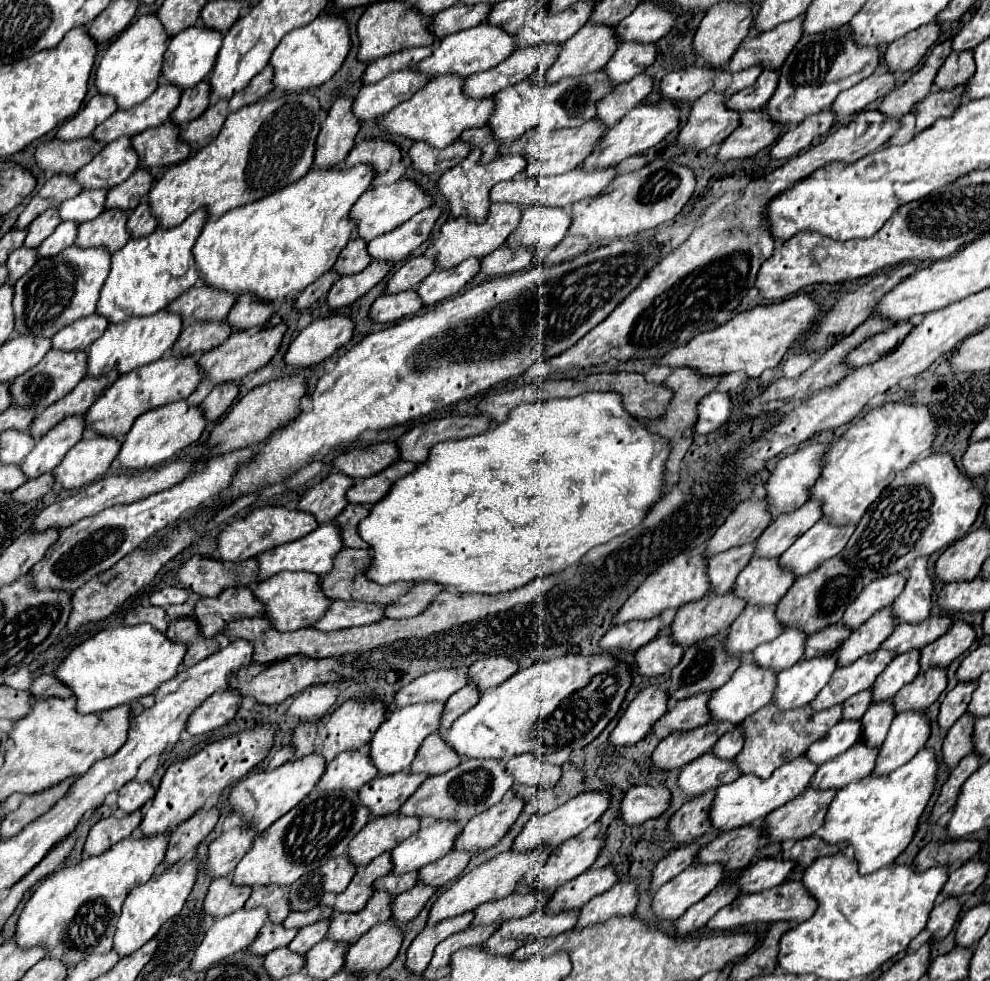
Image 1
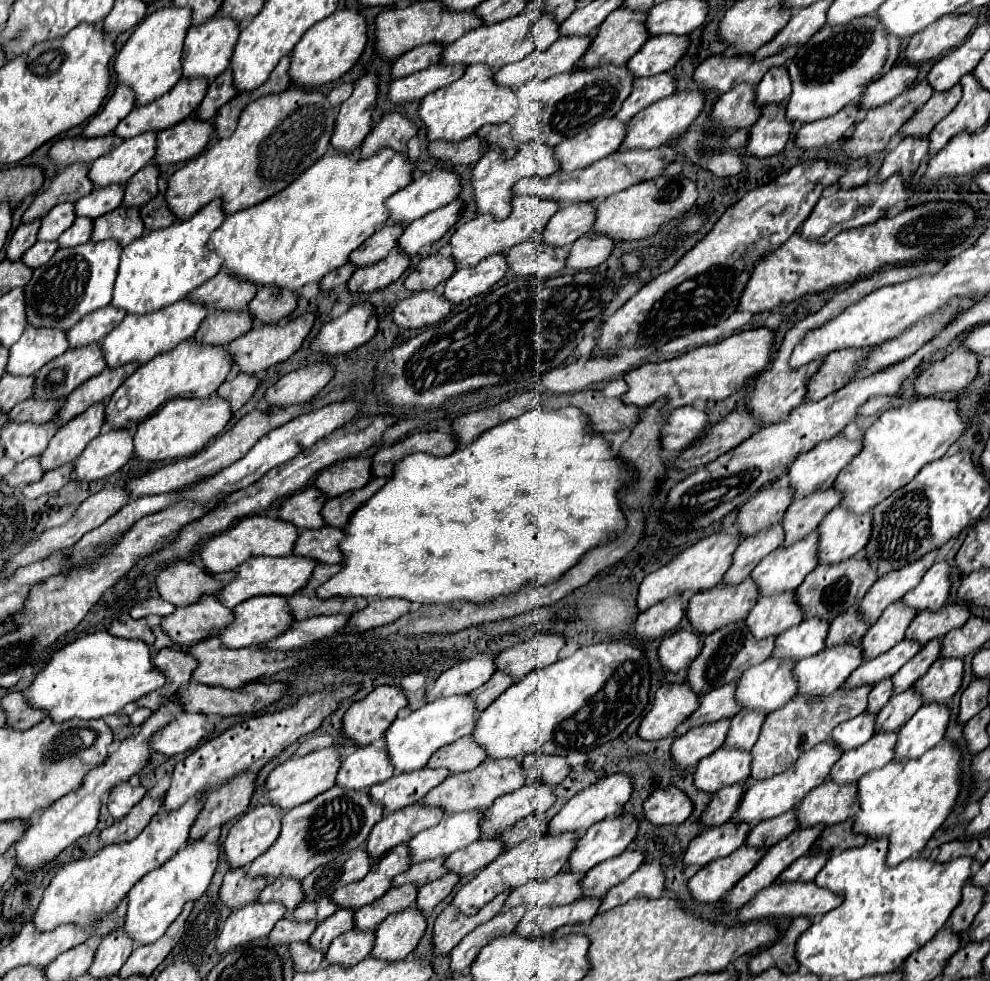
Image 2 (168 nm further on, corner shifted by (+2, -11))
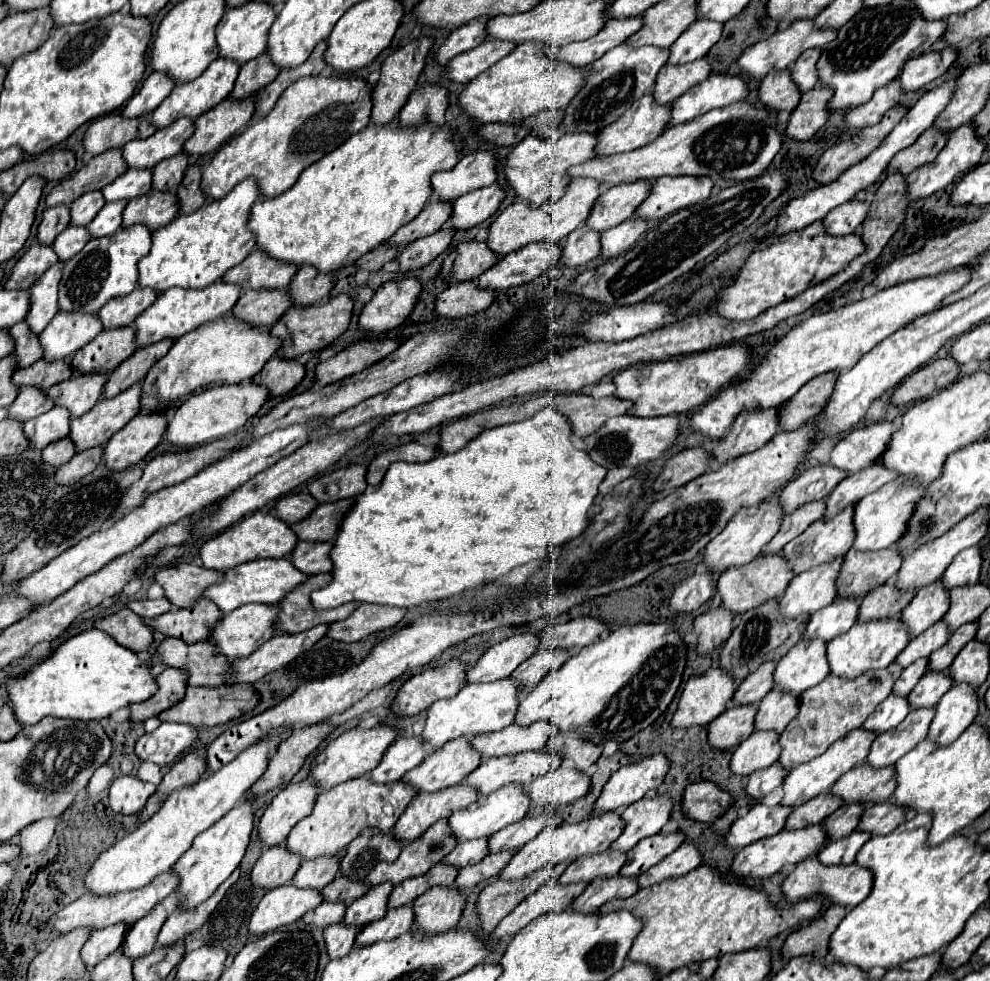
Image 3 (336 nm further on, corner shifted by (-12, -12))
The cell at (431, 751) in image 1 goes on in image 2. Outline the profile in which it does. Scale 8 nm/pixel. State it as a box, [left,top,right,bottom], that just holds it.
[426,736,486,774]

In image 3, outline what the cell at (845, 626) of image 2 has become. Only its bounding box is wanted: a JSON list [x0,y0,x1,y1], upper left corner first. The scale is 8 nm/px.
[858,585,916,621]

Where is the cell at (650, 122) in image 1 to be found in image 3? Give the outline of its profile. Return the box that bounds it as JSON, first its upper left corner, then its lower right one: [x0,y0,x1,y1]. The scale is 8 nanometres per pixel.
[668,75,748,127]

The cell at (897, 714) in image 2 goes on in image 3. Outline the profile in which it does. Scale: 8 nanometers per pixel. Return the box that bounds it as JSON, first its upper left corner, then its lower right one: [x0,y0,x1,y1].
[908,669,954,707]

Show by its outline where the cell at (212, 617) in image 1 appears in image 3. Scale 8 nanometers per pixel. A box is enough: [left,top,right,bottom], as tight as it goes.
[150,597,222,643]

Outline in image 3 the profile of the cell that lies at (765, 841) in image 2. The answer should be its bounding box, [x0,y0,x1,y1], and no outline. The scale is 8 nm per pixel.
[786,793,842,829]

